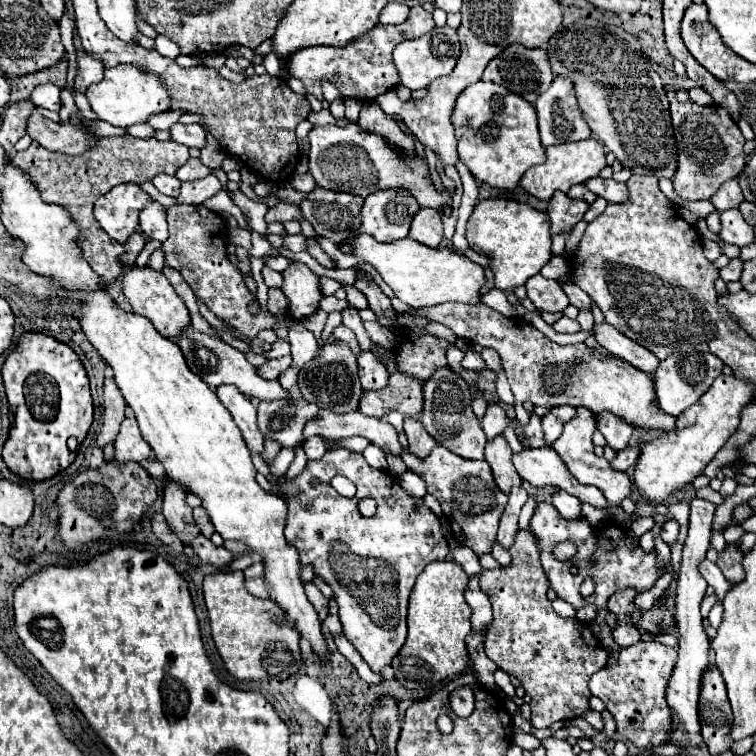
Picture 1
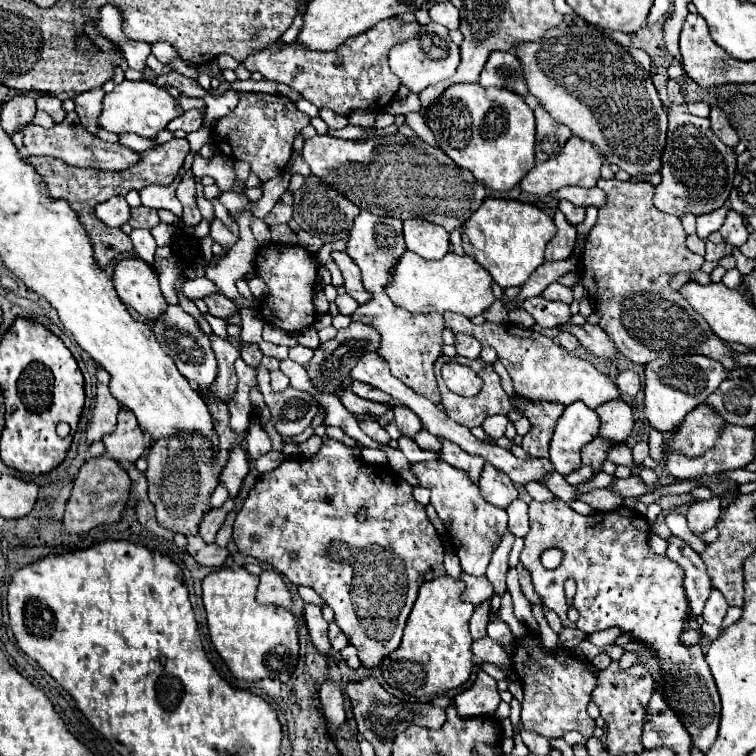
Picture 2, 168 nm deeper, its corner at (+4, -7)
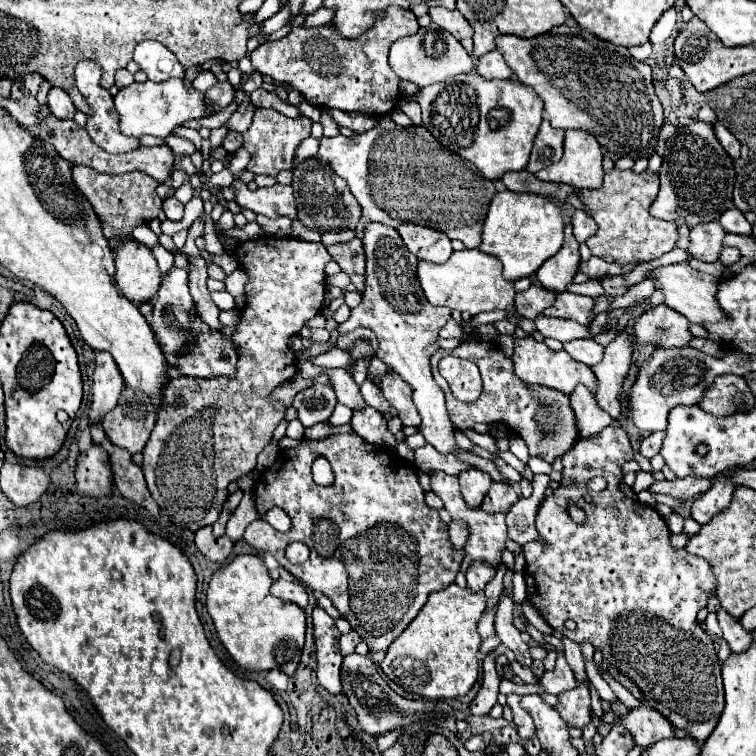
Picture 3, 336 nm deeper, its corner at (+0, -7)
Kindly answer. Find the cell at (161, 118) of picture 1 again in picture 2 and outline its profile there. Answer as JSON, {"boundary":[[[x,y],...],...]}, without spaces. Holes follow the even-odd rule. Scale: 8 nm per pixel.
{"boundary":[[[205,108],[185,112],[183,116],[171,120],[169,126],[167,126],[167,130],[171,130],[171,132],[175,132],[175,130],[185,130],[185,132],[195,132],[195,130],[199,130],[199,128],[201,128],[201,122],[203,122],[203,110],[205,110]]]}

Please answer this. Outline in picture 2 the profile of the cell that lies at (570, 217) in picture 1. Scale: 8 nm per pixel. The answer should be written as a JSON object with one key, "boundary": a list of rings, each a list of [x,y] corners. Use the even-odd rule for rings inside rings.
{"boundary":[[[557,210],[555,214],[555,226],[557,226],[557,234],[555,238],[549,242],[547,250],[545,250],[545,260],[567,260],[575,248],[575,228],[567,222],[567,218]]]}

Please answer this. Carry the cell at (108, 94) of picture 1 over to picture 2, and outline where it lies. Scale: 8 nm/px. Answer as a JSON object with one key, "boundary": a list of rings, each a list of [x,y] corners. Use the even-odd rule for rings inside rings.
{"boundary":[[[123,80],[121,84],[115,86],[113,92],[105,94],[103,114],[99,118],[99,124],[101,124],[101,128],[115,132],[115,134],[133,132],[133,134],[139,134],[145,138],[153,138],[153,136],[157,136],[157,132],[167,128],[167,124],[177,116],[181,116],[181,112],[177,110],[177,100],[165,88],[153,86],[149,82]]]}

